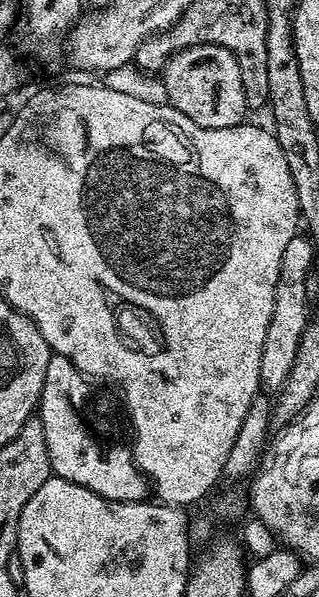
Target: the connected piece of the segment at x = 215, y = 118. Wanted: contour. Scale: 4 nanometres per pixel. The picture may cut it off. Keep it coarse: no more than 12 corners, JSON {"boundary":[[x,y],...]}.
{"boundary":[[210,40],[161,71],[167,102],[201,128],[244,125],[239,60]]}

